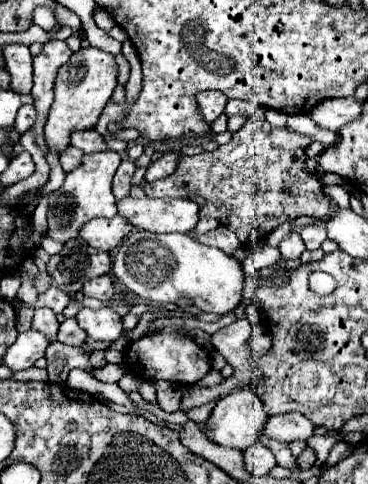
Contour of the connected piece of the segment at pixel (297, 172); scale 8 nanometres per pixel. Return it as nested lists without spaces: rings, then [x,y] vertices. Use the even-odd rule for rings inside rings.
[[[251,120],[233,134],[229,144],[213,152],[197,156],[179,154],[173,178],[155,180],[151,186],[145,186],[145,194],[187,198],[193,192],[203,196],[207,204],[201,208],[201,218],[217,218],[239,236],[245,248],[255,250],[283,222],[311,214],[325,216],[329,212],[321,182],[303,170],[303,148],[309,142],[307,136],[287,128],[273,128],[267,120]]]

